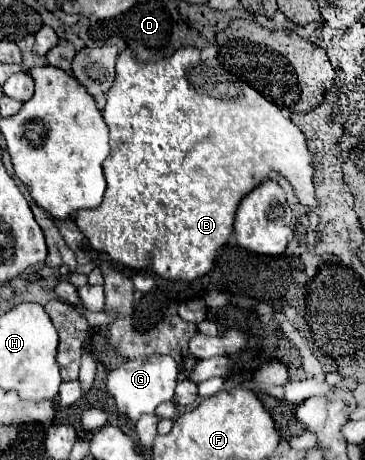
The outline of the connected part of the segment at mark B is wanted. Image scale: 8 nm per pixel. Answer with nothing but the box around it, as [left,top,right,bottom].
[75,47,317,281]

